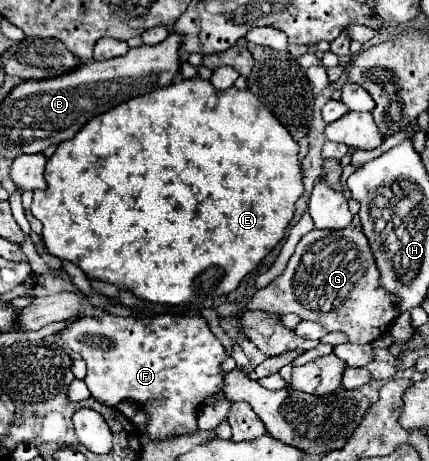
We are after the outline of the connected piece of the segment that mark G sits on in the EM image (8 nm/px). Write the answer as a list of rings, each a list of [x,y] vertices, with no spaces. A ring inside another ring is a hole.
[[[354,224],[348,226],[348,228],[342,228],[342,230],[312,230],[312,232],[308,232],[306,236],[302,236],[302,240],[298,242],[298,246],[296,246],[296,250],[294,250],[294,254],[292,254],[292,258],[290,258],[286,270],[284,270],[276,280],[272,280],[266,288],[258,290],[258,292],[248,300],[246,310],[262,310],[262,312],[268,312],[268,314],[280,314],[280,316],[292,312],[292,314],[300,316],[302,320],[312,320],[312,322],[322,324],[328,332],[344,332],[344,334],[350,338],[350,342],[354,342],[354,344],[370,344],[370,342],[374,342],[376,338],[380,338],[382,334],[386,334],[386,332],[390,330],[392,322],[394,322],[394,320],[398,318],[398,314],[400,314],[394,296],[390,296],[390,294],[380,286],[380,282],[378,282],[378,270],[376,270],[376,264],[374,264],[370,246],[366,248],[366,236],[360,232],[360,226],[354,226]]]

